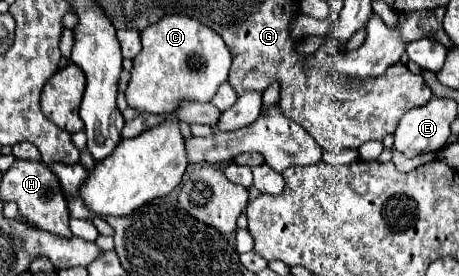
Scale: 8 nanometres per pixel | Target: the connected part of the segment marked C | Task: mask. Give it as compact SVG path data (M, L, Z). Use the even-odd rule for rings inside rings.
M164 16L140 32L142 52L134 58L126 100L130 106L154 114L170 116L178 100L210 102L216 88L226 82L230 70L230 50L224 40L204 24L188 16Z

